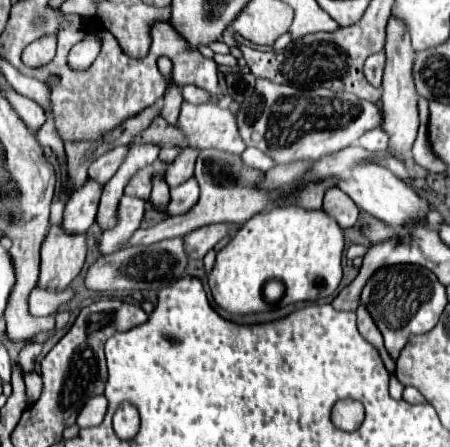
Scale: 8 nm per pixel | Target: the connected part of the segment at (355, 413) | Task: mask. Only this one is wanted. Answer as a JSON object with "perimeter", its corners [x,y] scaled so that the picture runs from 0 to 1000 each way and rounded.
{"perimeter":[[[756,895],[738,913],[738,944],[756,962],[791,962],[809,940],[809,913],[791,895]]]}

